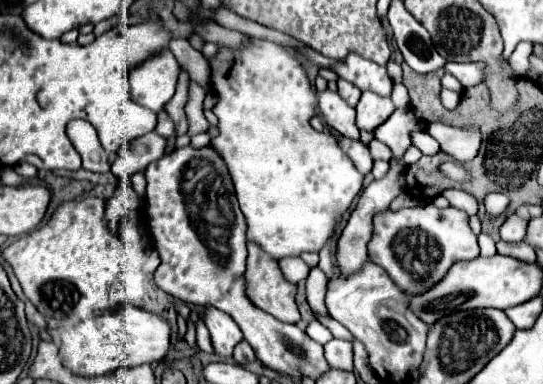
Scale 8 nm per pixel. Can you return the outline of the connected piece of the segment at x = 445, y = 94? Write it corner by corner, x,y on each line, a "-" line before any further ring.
444,88
442,94
440,94
440,100
442,100
442,106
444,106
446,110
454,110
454,108
458,106
458,102
460,102
460,94

